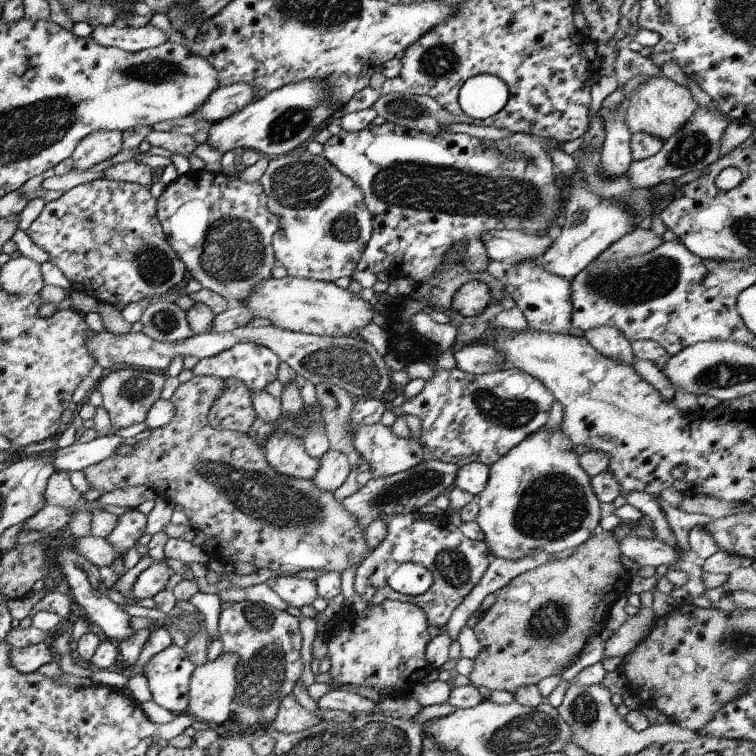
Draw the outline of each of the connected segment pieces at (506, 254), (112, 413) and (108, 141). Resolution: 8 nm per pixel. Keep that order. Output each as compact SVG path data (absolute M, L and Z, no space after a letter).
M497 229L483 231L478 237L486 257L505 267L527 259L539 258L552 243L554 235L527 234L520 230Z
M133 367L113 370L96 382L96 389L101 393L102 406L108 412L111 429L125 428L135 422L143 422L148 408L160 398L163 373L137 370Z
M97 131L82 138L71 153L73 168L86 171L94 164L115 156L122 148L122 132Z

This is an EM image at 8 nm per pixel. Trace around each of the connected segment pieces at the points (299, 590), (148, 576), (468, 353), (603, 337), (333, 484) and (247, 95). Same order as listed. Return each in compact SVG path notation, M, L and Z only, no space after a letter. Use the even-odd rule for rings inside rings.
M293 576L277 577L265 582L288 606L309 606L318 597L316 584L308 579Z
M153 561L136 577L131 590L133 598L153 598L159 590L165 588L172 574L173 571L165 561Z
M483 342L465 345L452 355L456 367L472 375L503 371L507 368L502 354L495 347L484 345Z
M595 327L584 332L584 339L605 358L632 365L634 354L630 342L615 327Z
M328 449L324 456L320 456L317 470L310 481L320 491L332 494L341 486L349 471L346 457L339 451Z
M248 84L219 85L192 112L192 115L199 120L214 123L235 114L254 99L252 88Z

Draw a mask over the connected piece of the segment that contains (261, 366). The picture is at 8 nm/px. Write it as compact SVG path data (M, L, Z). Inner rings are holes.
M242 342L218 352L215 356L199 359L191 369L192 376L217 376L221 379L237 379L242 382L252 395L257 391L264 391L263 388L276 378L277 364L280 362L271 350L255 343Z

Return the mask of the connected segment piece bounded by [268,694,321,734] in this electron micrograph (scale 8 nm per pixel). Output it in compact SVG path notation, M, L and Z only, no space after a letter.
M289 694L282 698L275 718L270 722L268 731L271 733L296 733L321 721L319 708L316 716L303 709Z

